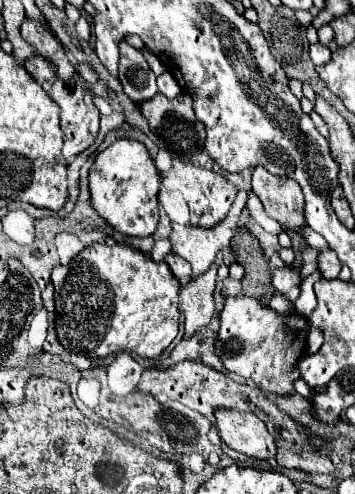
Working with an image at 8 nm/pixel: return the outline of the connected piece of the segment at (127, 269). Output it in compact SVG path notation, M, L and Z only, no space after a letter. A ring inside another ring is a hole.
M93 243L69 265L55 267L51 279L57 307L55 329L69 353L95 359L129 351L157 359L177 337L181 283L165 261L153 261L139 249Z

